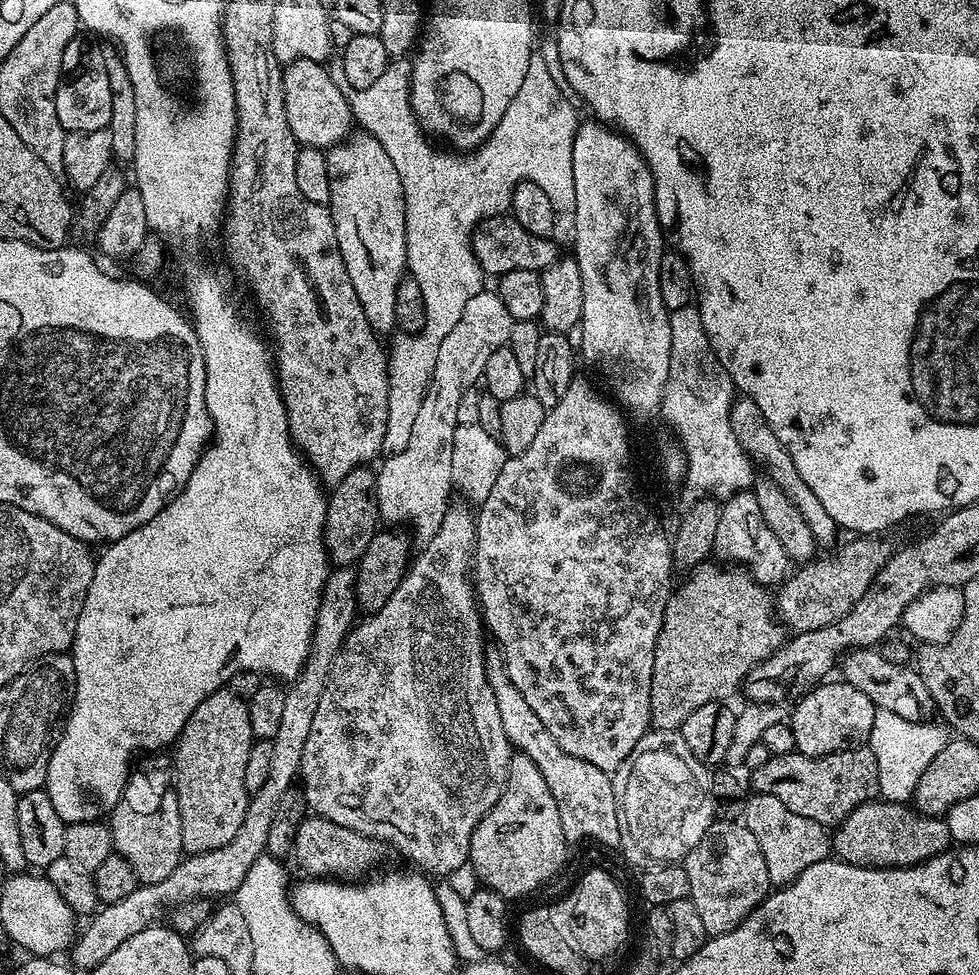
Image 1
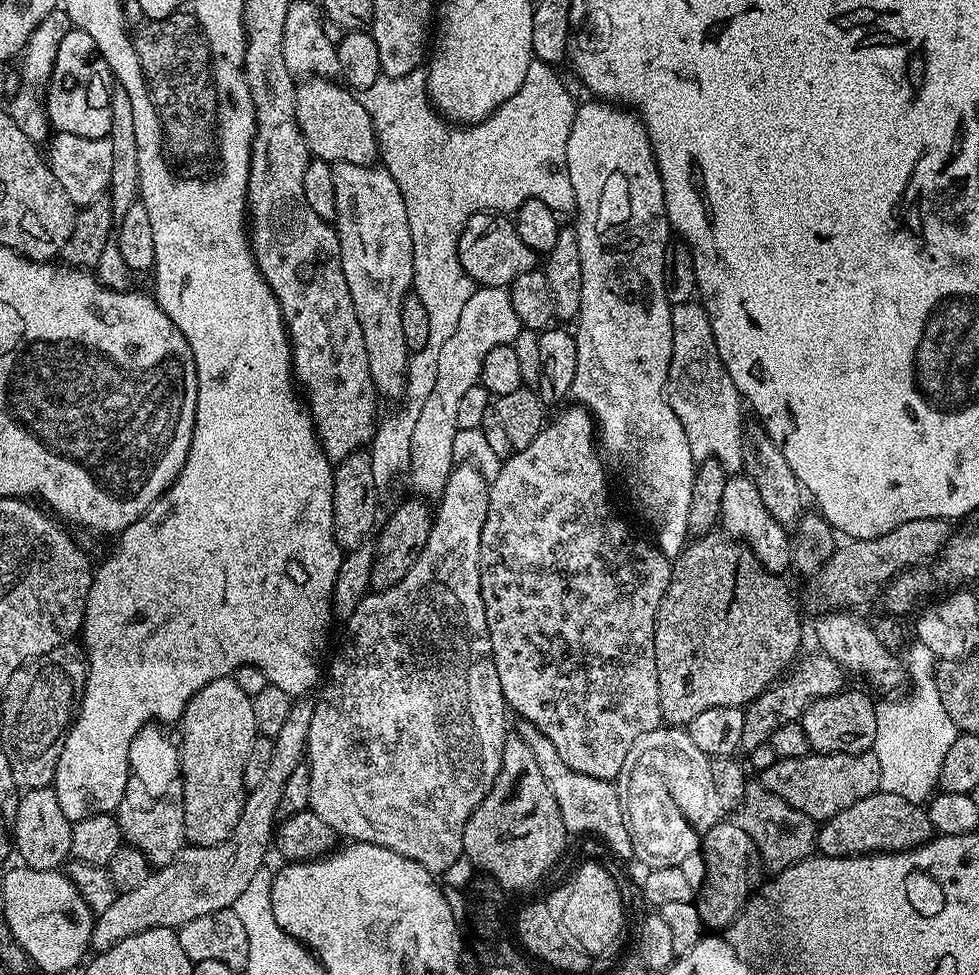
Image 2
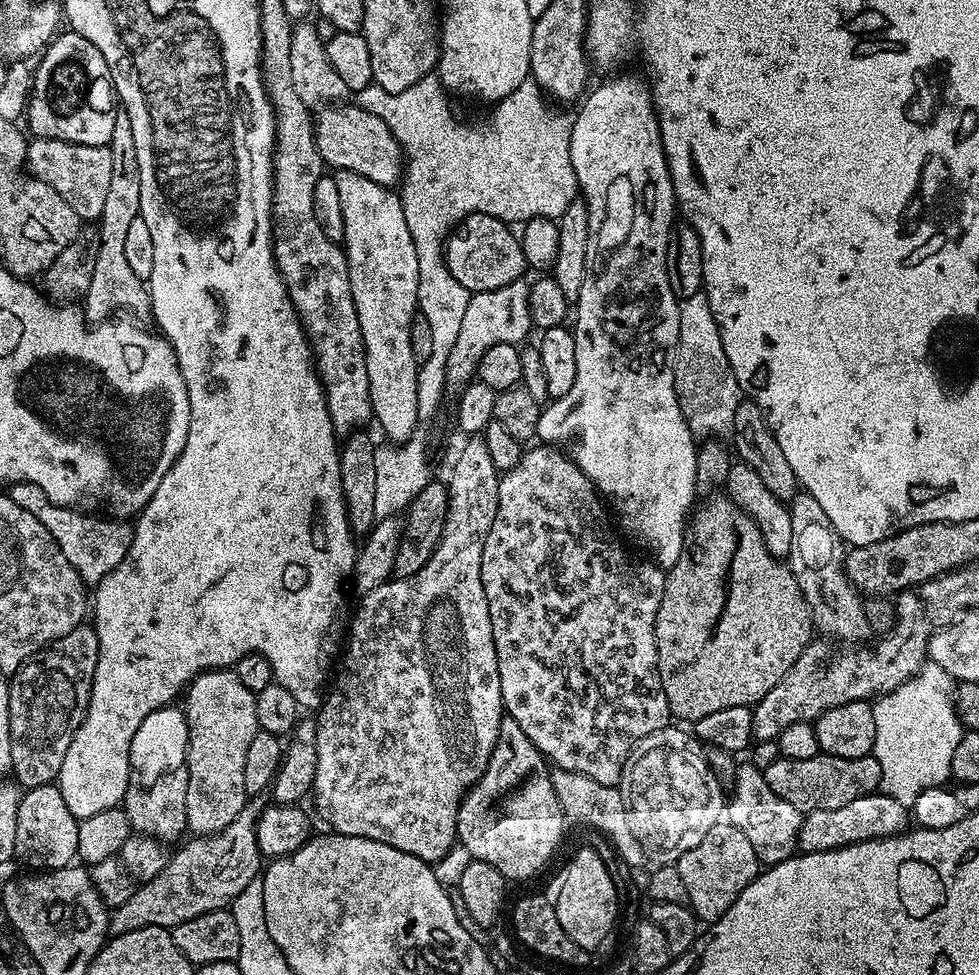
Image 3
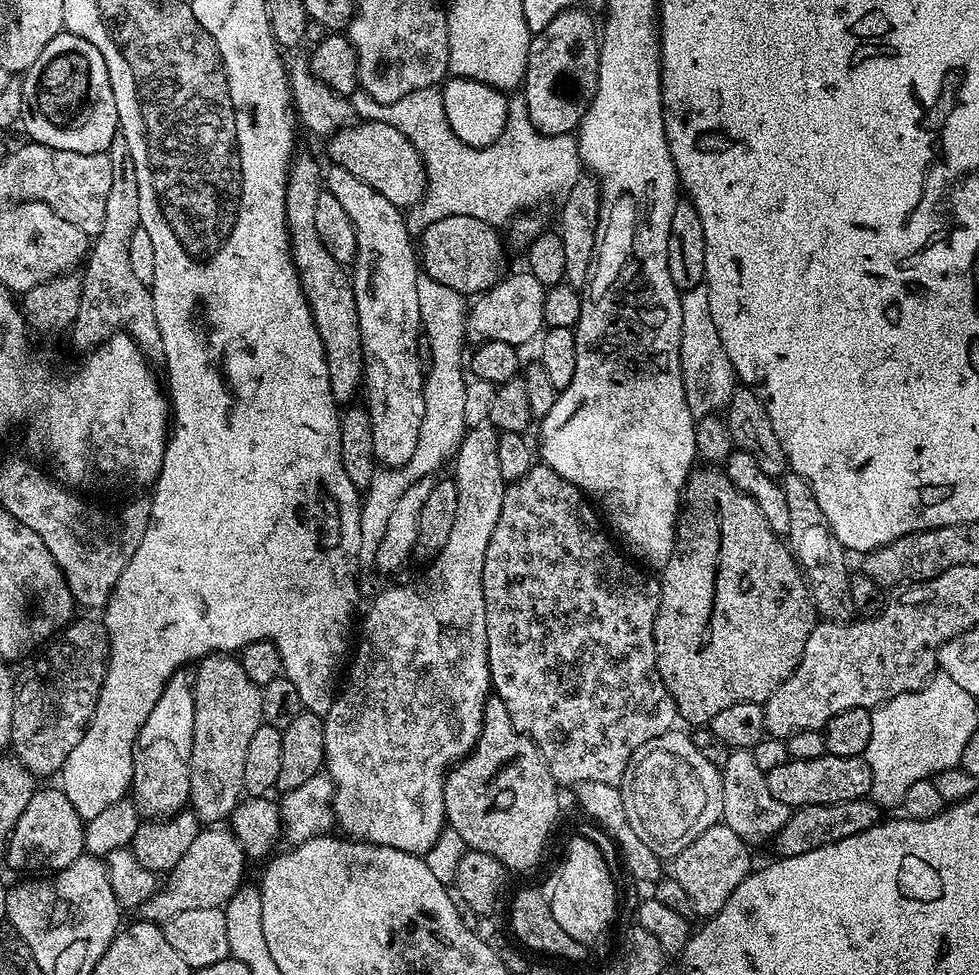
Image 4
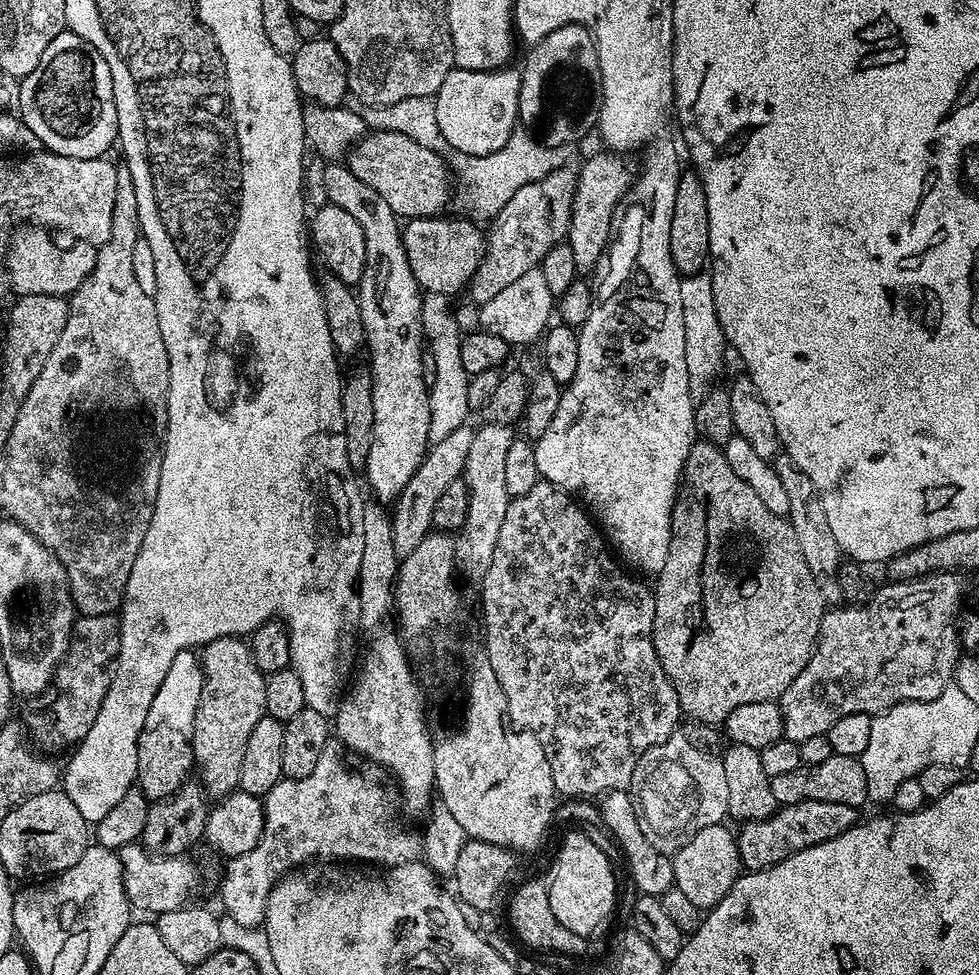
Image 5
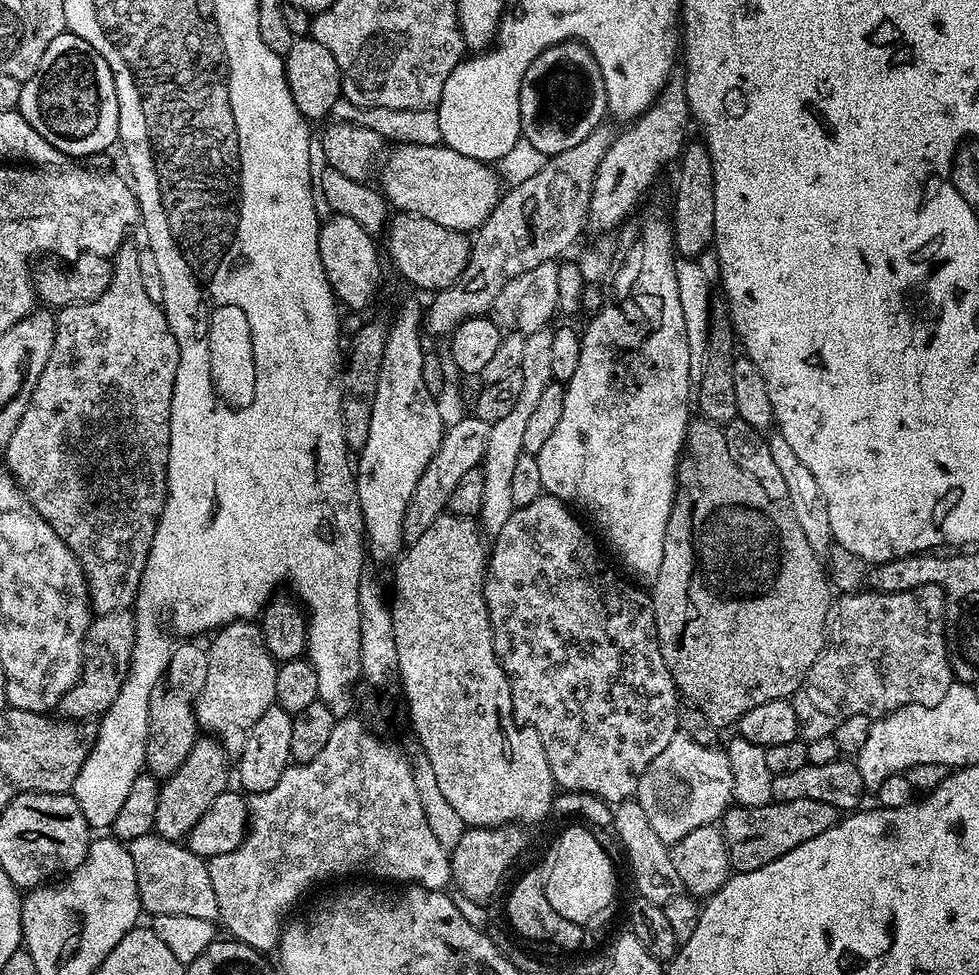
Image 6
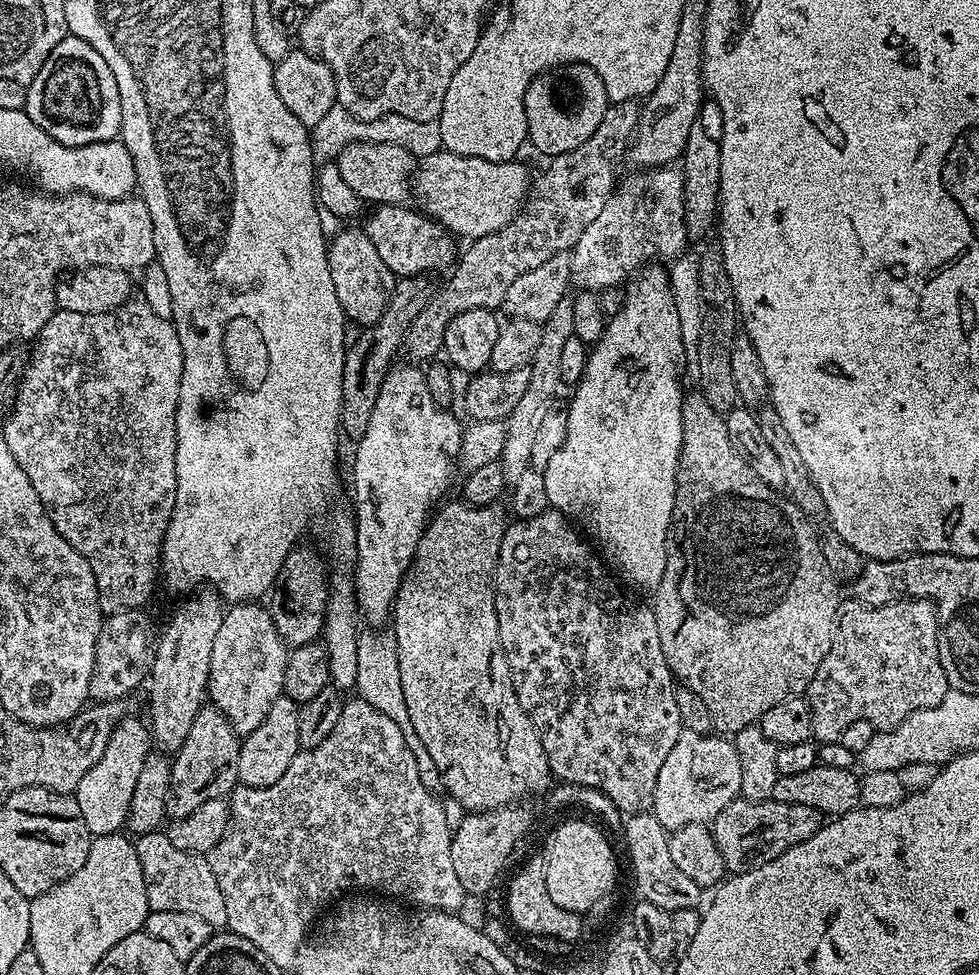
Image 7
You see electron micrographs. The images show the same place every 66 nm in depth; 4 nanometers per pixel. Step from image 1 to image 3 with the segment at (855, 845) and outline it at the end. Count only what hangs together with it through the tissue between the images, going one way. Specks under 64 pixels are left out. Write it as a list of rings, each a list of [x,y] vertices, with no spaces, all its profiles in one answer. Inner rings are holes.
[[[877,790],[868,796],[854,798],[854,802],[846,802],[846,806],[838,806],[838,810],[805,812],[796,843],[801,853],[829,852],[863,840],[881,840],[887,836],[898,836],[909,827],[909,824],[910,812],[906,805]]]

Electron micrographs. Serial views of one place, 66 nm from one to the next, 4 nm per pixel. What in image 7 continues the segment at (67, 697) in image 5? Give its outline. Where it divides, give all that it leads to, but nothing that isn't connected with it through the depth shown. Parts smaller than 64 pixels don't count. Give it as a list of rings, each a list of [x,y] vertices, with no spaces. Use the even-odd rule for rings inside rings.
[[[131,608],[129,612],[113,612],[101,623],[100,633],[96,635],[94,674],[90,680],[90,690],[88,691],[88,695],[93,701],[124,700],[143,680],[145,683],[146,669],[150,664],[150,641],[153,639],[152,624],[148,621],[146,613],[144,608]]]

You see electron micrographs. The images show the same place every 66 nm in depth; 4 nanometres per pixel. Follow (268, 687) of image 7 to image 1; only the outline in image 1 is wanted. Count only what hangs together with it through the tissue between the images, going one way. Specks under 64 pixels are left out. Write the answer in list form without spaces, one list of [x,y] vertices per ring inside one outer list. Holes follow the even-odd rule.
[[[227,686],[202,698],[194,714],[190,714],[174,748],[176,751],[174,783],[178,794],[178,810],[182,814],[182,842],[185,853],[195,854],[218,850],[229,844],[238,834],[248,813],[250,794],[246,790],[246,757],[250,755],[252,743],[254,743],[254,737],[250,730],[248,701],[245,697],[234,694]]]

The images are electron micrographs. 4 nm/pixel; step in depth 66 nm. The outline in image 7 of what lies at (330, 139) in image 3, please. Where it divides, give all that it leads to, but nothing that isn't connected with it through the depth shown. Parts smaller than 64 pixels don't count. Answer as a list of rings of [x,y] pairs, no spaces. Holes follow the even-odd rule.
[[[447,150],[429,152],[419,161],[410,181],[410,192],[425,216],[447,228],[453,237],[465,236],[471,242],[486,234],[494,234],[506,226],[521,208],[530,192],[530,176],[520,162],[494,162],[454,154]]]

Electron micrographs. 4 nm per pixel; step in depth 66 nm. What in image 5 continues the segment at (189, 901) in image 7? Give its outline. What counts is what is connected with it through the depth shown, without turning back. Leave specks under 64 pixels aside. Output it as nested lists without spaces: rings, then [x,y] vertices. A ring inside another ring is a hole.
[[[137,842],[119,848],[124,889],[128,903],[137,913],[159,914],[166,910],[178,910],[189,903],[196,892],[200,876],[194,865],[184,856],[154,856],[143,844]]]

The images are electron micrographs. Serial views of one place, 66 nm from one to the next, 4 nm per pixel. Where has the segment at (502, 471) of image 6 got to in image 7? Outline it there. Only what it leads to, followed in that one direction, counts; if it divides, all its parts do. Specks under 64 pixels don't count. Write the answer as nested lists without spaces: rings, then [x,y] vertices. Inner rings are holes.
[[[565,298],[554,306],[554,311],[550,313],[550,318],[546,318],[540,324],[540,337],[538,346],[532,355],[531,364],[527,365],[530,374],[530,382],[526,386],[526,394],[518,398],[518,406],[506,418],[506,442],[502,446],[500,463],[504,466],[504,473],[509,482],[518,478],[522,470],[530,467],[530,442],[534,442],[534,430],[538,426],[538,418],[542,418],[542,410],[557,395],[556,388],[561,387],[560,367],[562,366],[562,346],[573,336],[574,330],[574,310],[571,299]]]

